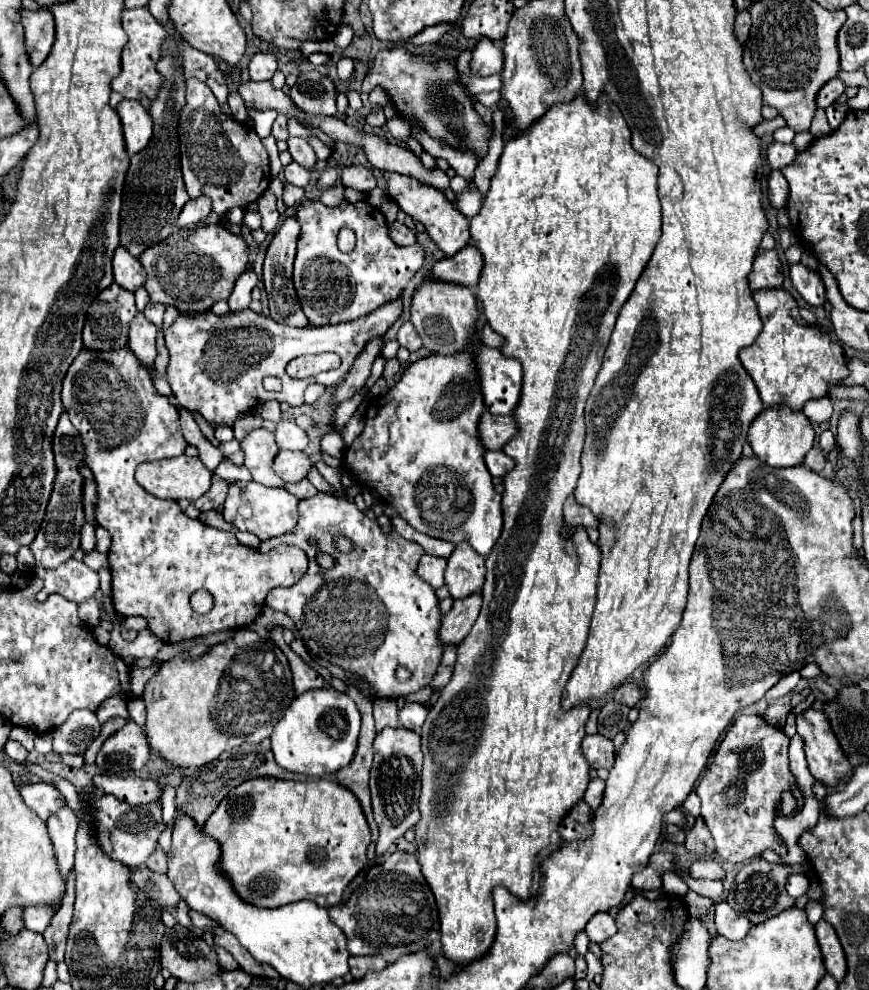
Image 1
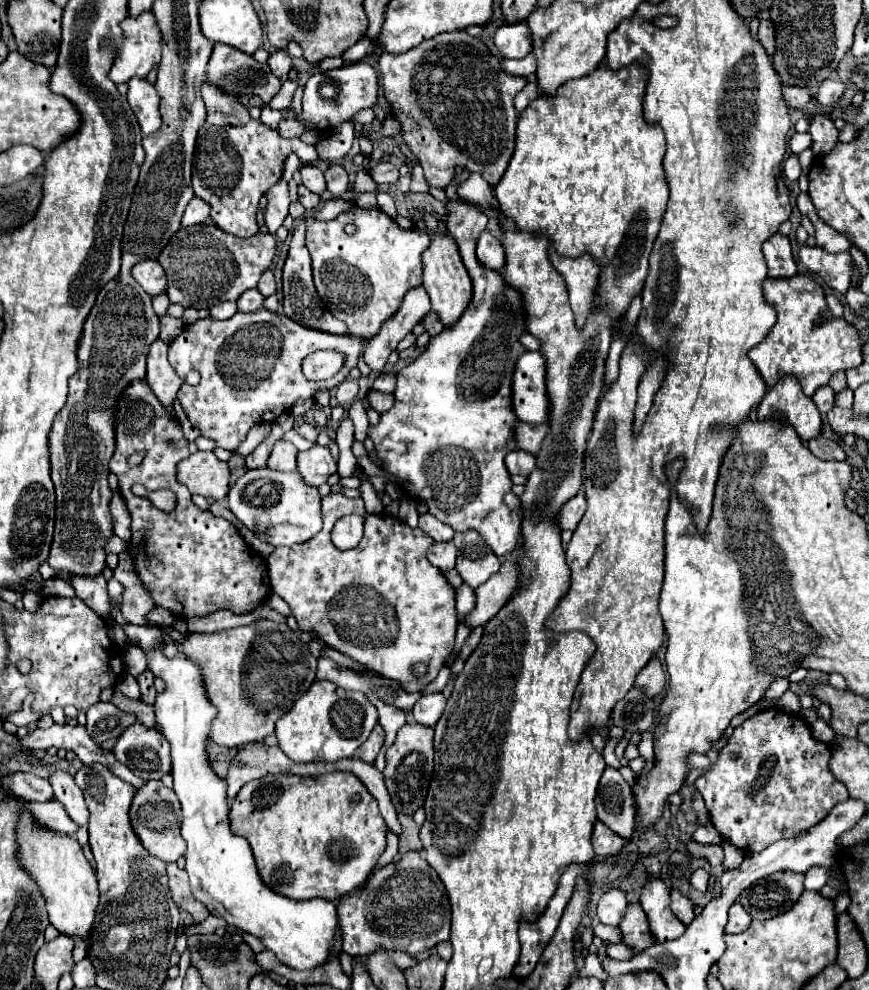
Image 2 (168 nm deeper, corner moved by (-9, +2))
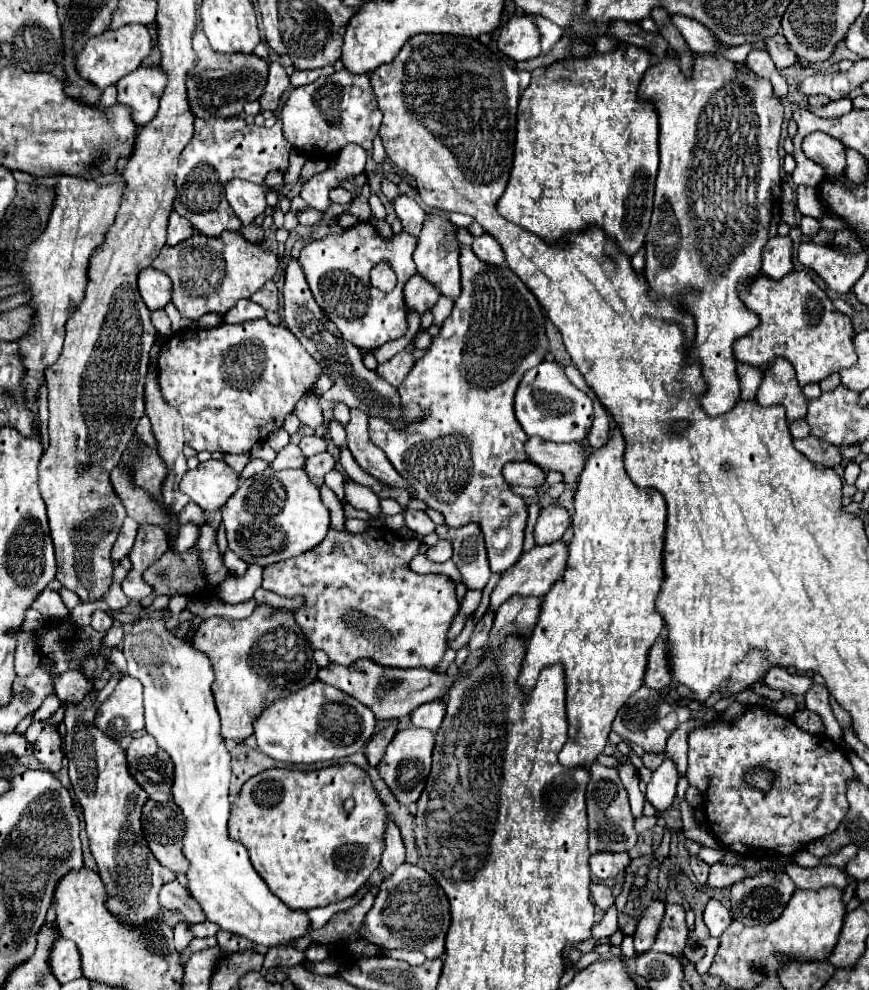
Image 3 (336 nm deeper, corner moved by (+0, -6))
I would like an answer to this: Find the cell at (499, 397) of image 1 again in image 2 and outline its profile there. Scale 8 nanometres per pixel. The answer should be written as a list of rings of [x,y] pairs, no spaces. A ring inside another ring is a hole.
[[[525,351],[521,357],[517,357],[511,393],[513,413],[521,421],[547,421],[549,403],[545,391],[545,359],[539,351]]]

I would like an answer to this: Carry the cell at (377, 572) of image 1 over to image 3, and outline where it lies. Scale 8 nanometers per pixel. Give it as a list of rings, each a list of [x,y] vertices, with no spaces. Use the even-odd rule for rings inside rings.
[[[386,527],[368,529],[362,535],[352,535],[348,531],[338,533],[330,529],[326,539],[316,549],[264,567],[262,587],[284,597],[302,595],[306,599],[302,609],[294,609],[296,621],[310,639],[312,647],[326,651],[332,663],[350,665],[356,659],[368,657],[384,667],[434,669],[448,649],[446,633],[458,617],[460,603],[456,599],[456,583],[450,577],[434,573],[420,575],[410,569],[410,561],[420,553],[420,545],[420,539],[402,541]]]

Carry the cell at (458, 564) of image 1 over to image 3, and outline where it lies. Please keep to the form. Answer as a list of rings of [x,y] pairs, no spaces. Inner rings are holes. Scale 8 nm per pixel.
[[[436,525],[436,533],[440,539],[448,539],[454,545],[452,561],[456,563],[458,571],[464,577],[464,585],[468,589],[484,589],[492,571],[488,565],[484,537],[480,533],[480,525],[462,525],[462,527],[448,527]]]

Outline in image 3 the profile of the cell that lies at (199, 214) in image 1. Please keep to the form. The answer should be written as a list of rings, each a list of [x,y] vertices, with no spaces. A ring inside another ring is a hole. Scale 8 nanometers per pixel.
[[[172,213],[170,221],[168,221],[166,245],[178,245],[180,241],[186,241],[192,235],[194,235],[192,223],[188,219],[184,219],[184,217],[178,217],[178,213]]]

